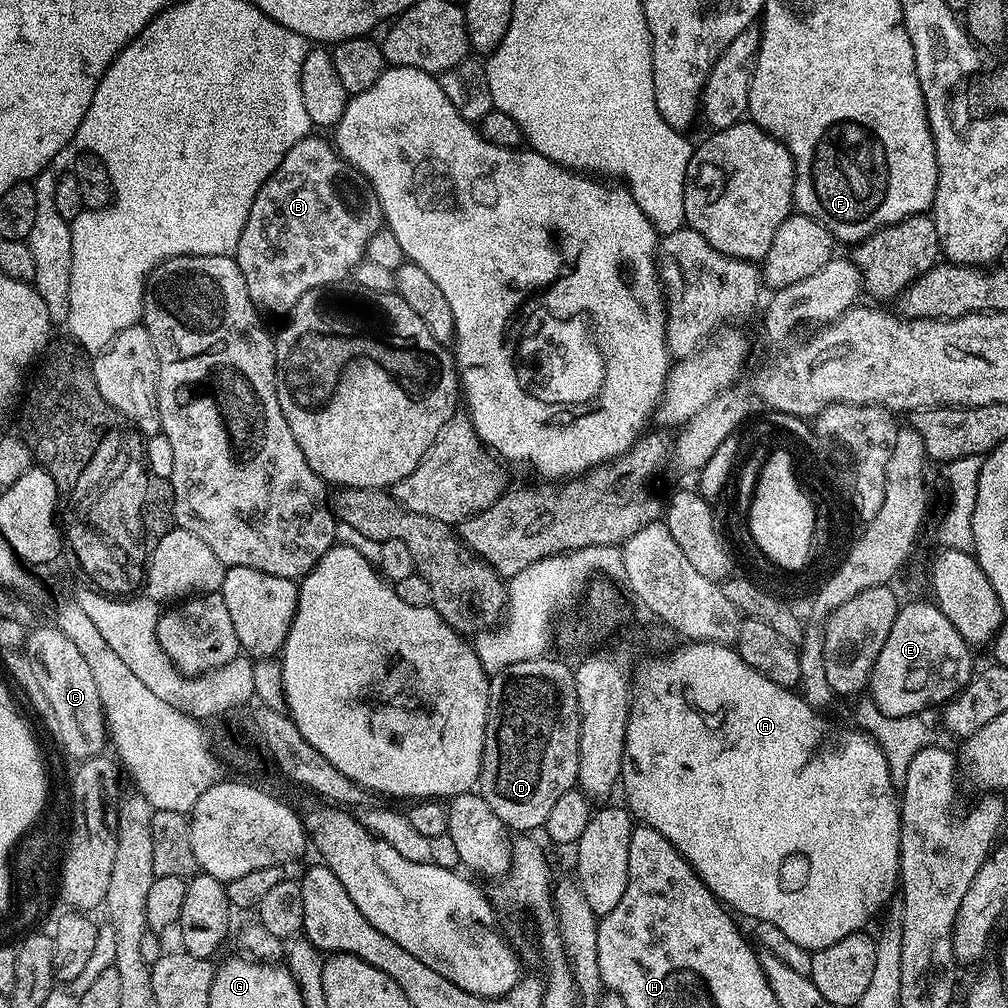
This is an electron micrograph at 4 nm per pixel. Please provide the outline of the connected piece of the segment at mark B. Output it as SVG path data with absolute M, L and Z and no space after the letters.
M309 134L285 154L278 166L278 170L274 170L270 174L270 178L266 178L266 182L258 190L258 194L254 198L254 206L250 206L250 218L246 218L246 226L242 226L242 238L238 238L234 259L238 270L242 270L242 278L246 278L246 290L250 294L252 301L255 302L257 309L263 310L265 313L268 311L288 314L296 307L297 302L302 298L302 294L327 284L341 283L347 277L344 275L347 272L349 275L356 265L365 259L364 251L366 246L370 242L370 238L374 238L374 234L381 226L382 213L380 211L380 202L371 184L361 176L358 169L351 167L348 161L341 157L340 153L329 141L327 144L326 141L319 140L316 134Z

